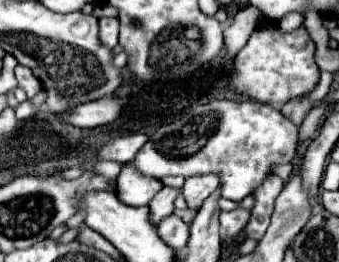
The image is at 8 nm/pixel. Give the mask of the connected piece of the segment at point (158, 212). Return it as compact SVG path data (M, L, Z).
M162 188L152 200L150 200L150 204L148 204L148 208L150 208L150 222L154 224L154 226L158 226L162 220L164 220L164 216L168 216L170 214L170 210L174 208L174 198L180 194L180 190L176 190L176 188Z

